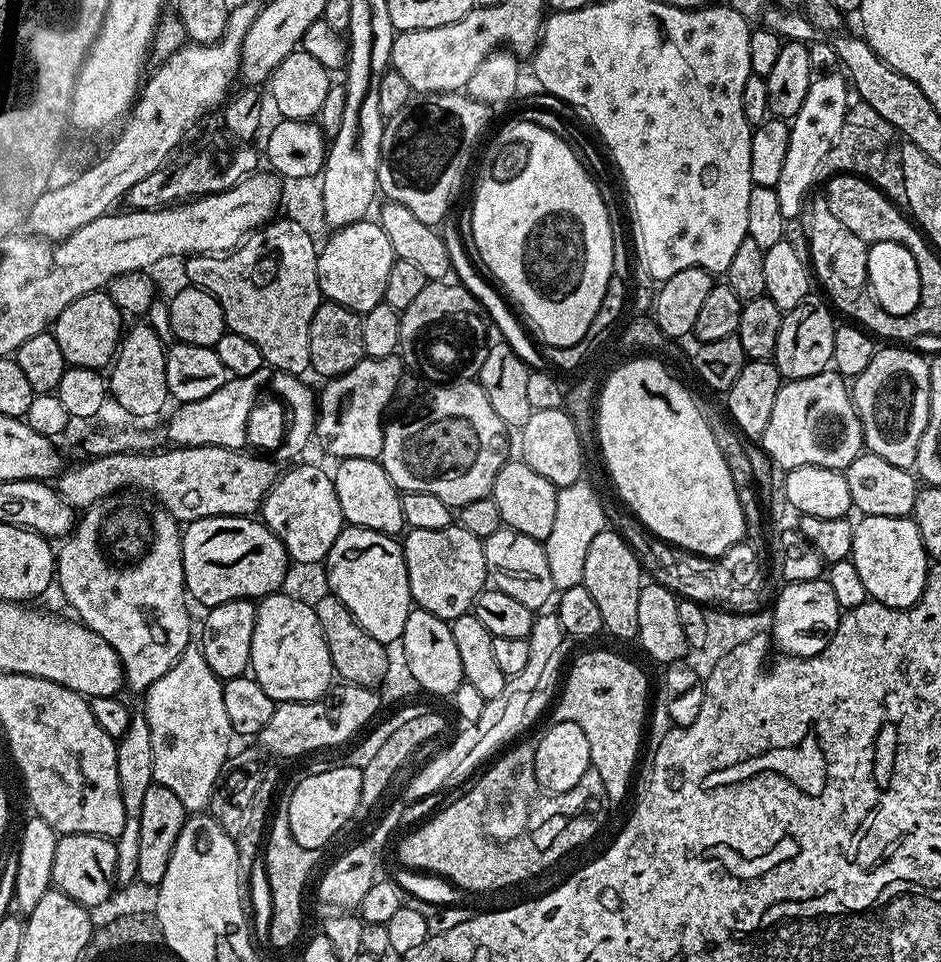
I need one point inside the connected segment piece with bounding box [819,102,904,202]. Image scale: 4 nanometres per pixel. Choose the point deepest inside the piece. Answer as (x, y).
(867, 145)

